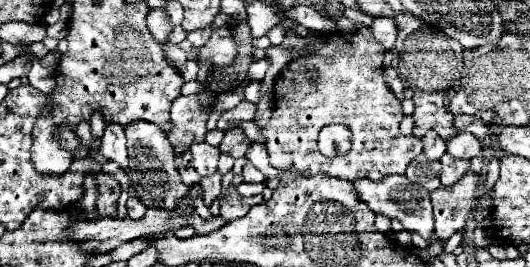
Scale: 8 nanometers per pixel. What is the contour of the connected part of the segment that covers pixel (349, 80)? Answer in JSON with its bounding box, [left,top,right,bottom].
[261,23,423,179]

